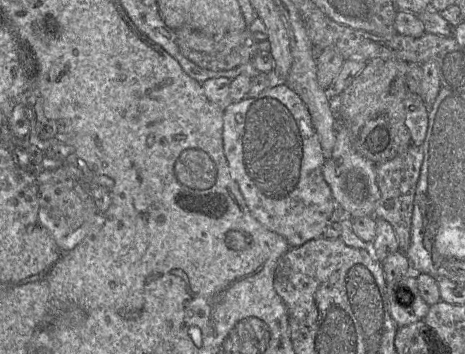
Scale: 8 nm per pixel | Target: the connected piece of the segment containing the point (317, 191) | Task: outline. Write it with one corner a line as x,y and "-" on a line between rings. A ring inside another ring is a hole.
275,81
271,86
262,91
254,98
244,98
238,102
232,102
225,110
223,115
223,149
227,159
229,168
232,171
235,181
239,186
239,190
245,200
245,203
251,215
266,229
279,234
289,244
290,248
299,247
304,243
323,237
323,231
326,224
331,219
332,212
335,209
335,200
332,196
330,187
326,183
322,168
325,163
325,156
323,154
318,135
313,127
309,111
300,97
288,87
285,81

